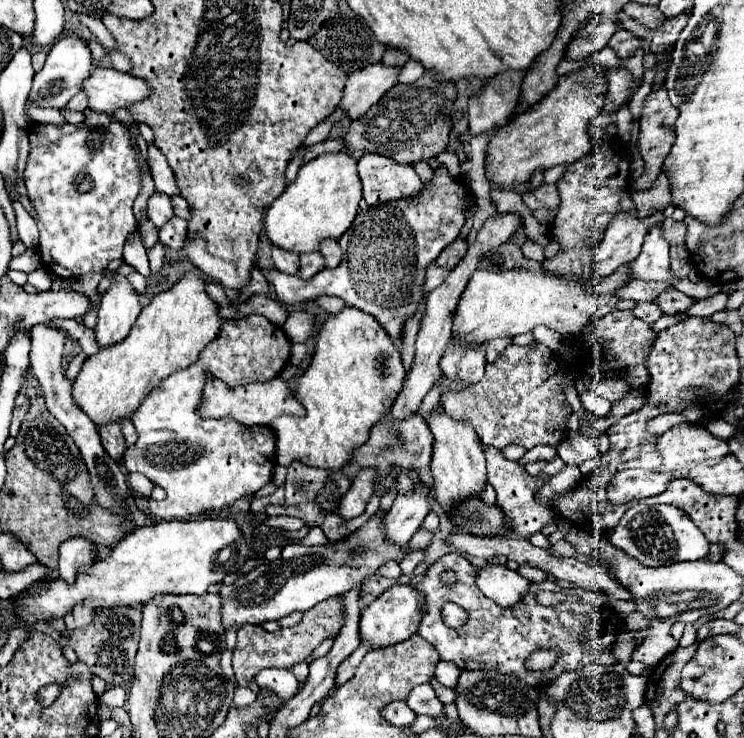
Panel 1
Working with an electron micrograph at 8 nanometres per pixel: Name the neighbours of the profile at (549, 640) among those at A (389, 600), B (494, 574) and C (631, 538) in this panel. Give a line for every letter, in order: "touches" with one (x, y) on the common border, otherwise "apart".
A: touches (421, 606)
B: touches (491, 598)
C: apart

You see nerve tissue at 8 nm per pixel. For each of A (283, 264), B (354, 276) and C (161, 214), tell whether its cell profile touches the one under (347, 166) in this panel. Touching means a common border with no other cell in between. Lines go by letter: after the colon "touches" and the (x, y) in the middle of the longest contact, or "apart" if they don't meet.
A: touches (286, 250)
B: touches (350, 225)
C: apart

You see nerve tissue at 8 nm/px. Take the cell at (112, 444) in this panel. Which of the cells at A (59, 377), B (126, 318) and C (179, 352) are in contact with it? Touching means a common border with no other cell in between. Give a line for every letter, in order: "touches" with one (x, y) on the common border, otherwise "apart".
A: touches (104, 449)
B: apart
C: touches (108, 423)

